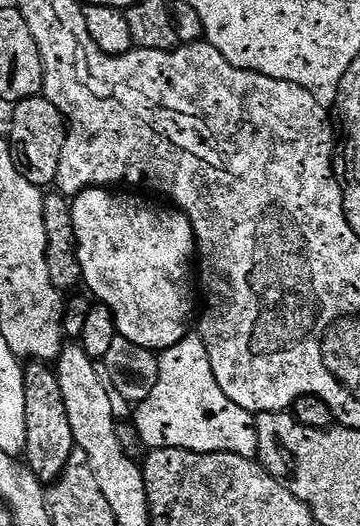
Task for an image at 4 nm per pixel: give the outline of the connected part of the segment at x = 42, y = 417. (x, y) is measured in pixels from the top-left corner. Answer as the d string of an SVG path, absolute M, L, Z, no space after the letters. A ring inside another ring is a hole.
M29 362L24 365L23 398L27 422L27 446L23 453L24 463L49 486L59 479L74 450L71 422L67 418L67 402L63 402L63 390L59 390L56 371L45 362Z

